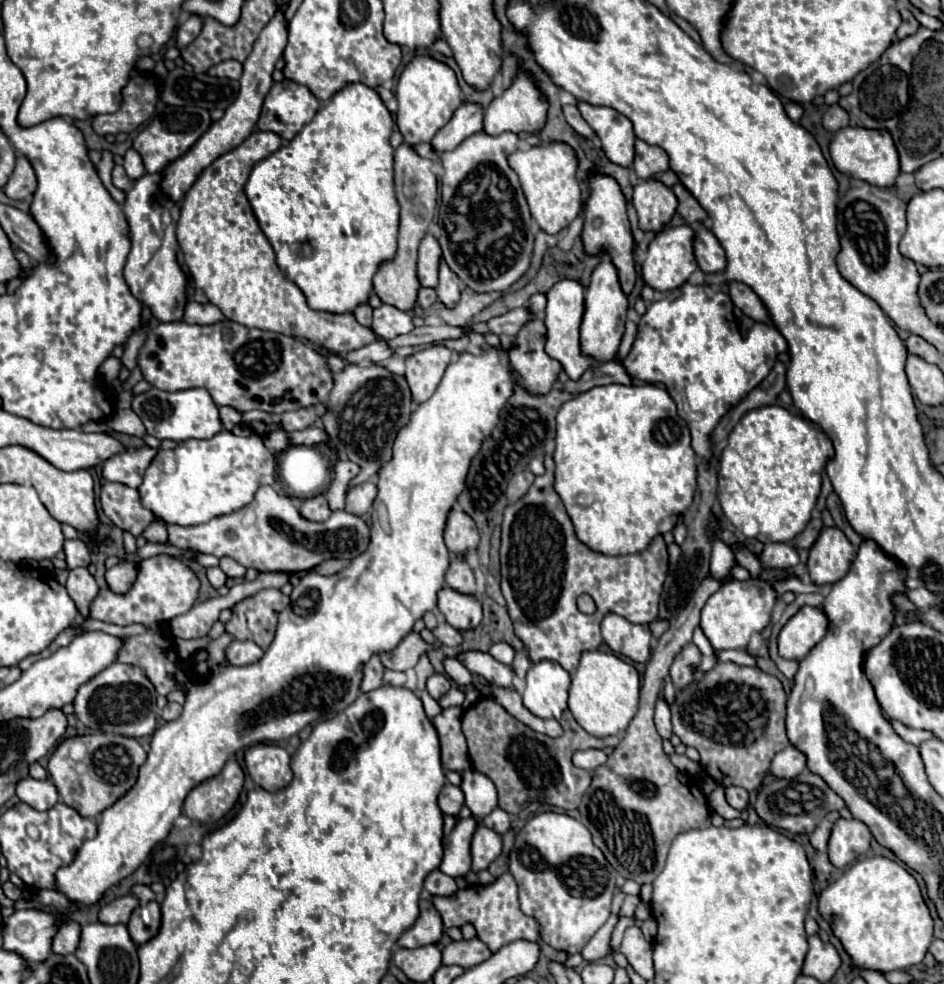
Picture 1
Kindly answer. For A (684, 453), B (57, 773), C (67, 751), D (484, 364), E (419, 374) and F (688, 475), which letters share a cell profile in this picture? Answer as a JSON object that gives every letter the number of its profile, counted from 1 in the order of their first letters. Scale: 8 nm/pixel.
{"A":1,"B":2,"C":2,"D":3,"E":4,"F":1}

